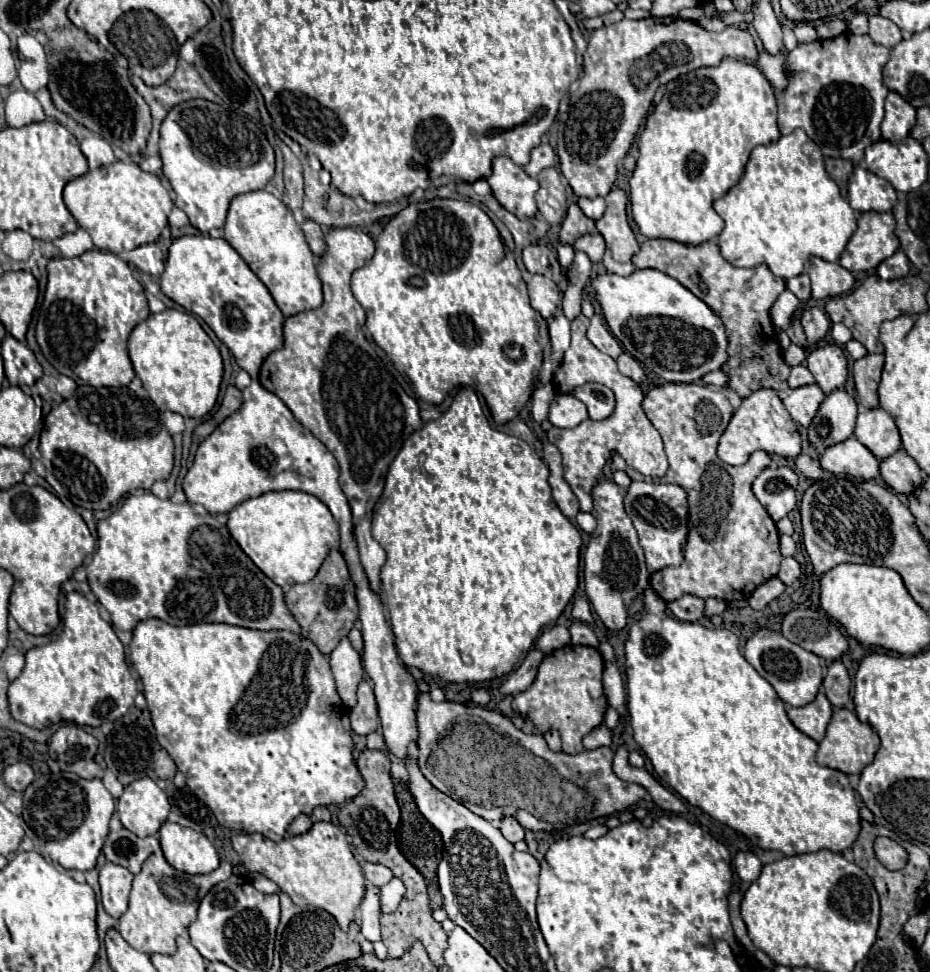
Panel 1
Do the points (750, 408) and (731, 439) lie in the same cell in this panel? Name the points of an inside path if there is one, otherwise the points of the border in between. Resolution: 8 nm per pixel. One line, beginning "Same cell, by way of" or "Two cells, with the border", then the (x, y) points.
Same cell, by way of (733, 423)

